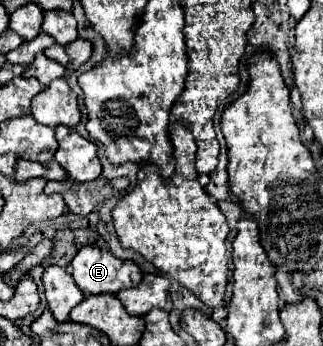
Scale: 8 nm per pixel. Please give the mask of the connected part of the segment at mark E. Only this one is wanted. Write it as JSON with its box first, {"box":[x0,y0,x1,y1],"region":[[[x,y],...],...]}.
{"box":[71,245,143,293],"region":[[[93,245],[81,247],[79,253],[73,257],[71,267],[73,267],[73,279],[83,293],[119,293],[125,287],[137,287],[143,279],[141,269],[133,261],[117,259],[109,251],[103,251]]]}

